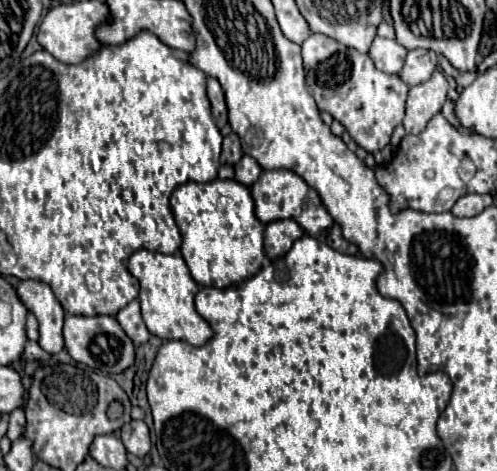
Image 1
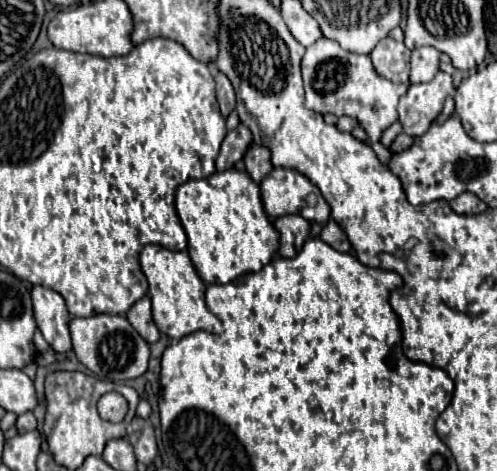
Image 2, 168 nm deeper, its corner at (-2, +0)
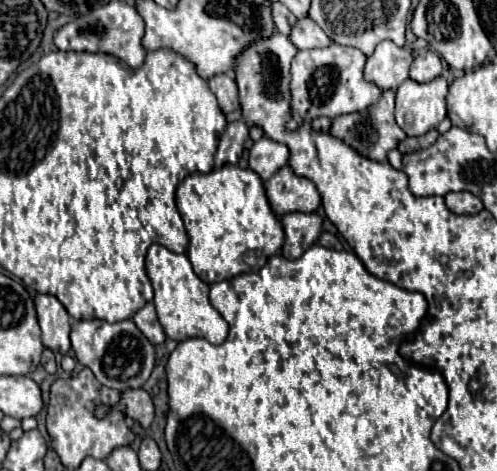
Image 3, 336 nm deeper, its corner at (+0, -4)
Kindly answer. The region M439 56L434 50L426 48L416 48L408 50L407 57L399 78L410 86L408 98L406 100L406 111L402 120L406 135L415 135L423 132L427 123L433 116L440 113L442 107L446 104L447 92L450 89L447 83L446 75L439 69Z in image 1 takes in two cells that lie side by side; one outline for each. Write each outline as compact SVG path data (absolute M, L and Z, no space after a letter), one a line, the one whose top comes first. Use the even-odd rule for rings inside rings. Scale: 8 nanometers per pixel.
M426 48L408 50L403 69L398 76L410 87L423 84L439 68L438 58L434 50Z
M439 68L423 84L410 87L402 120L406 135L423 132L429 120L446 104L448 89L446 75Z

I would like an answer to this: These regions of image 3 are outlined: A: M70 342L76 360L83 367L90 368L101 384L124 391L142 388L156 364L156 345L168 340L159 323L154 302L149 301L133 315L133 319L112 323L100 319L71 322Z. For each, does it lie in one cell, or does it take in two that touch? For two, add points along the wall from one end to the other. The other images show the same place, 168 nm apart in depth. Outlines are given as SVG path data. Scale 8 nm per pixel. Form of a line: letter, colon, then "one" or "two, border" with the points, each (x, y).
A: two, border (133, 319), (132, 321), (136, 327), (155, 345)

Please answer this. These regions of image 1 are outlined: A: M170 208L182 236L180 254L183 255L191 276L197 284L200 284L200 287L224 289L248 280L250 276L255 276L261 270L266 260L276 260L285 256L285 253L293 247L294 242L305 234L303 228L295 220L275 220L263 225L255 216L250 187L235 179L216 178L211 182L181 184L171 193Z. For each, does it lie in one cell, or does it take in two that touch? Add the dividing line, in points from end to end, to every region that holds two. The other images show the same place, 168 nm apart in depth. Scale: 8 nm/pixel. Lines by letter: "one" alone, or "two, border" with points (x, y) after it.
A: two, border (265, 225), (263, 230), (263, 248), (266, 259)

